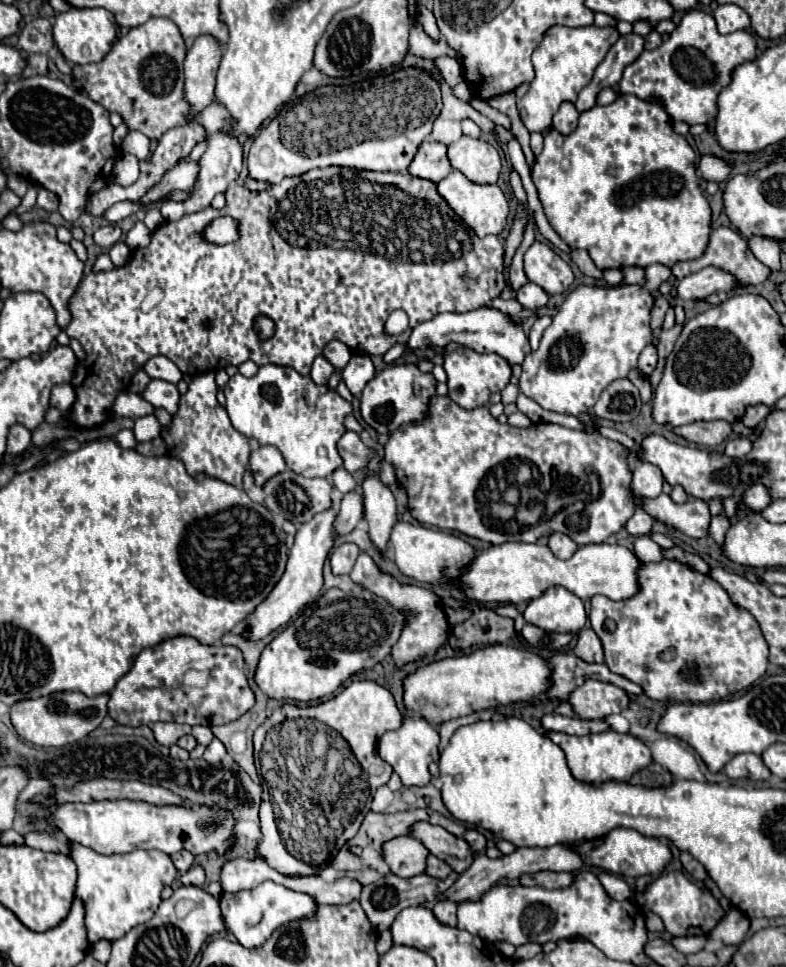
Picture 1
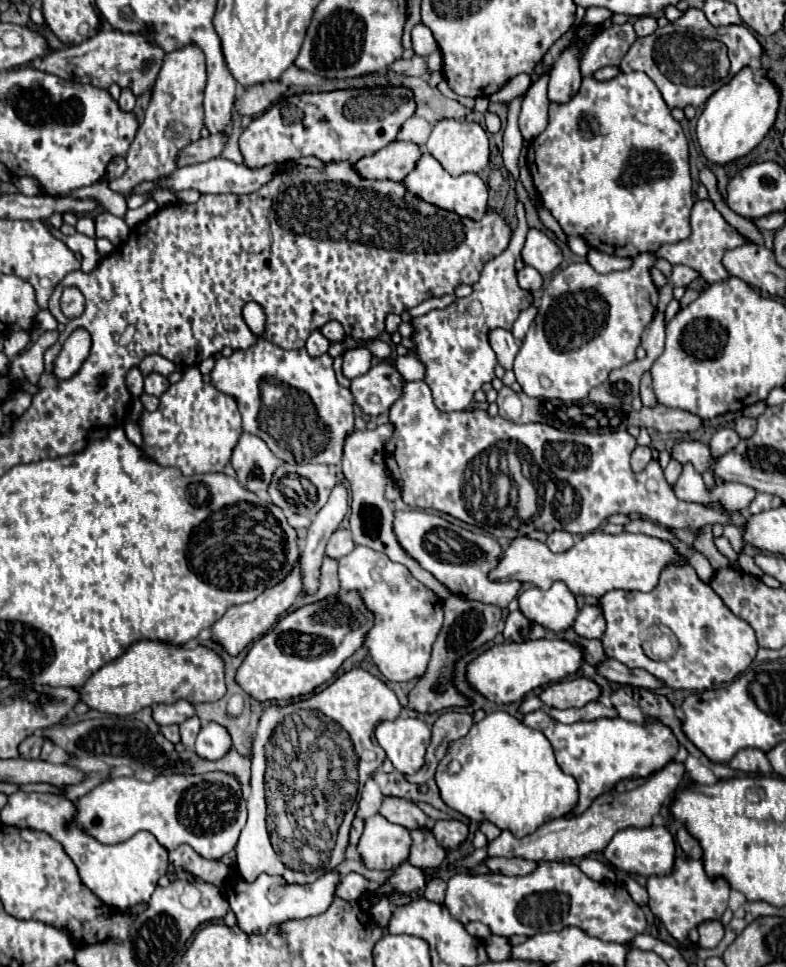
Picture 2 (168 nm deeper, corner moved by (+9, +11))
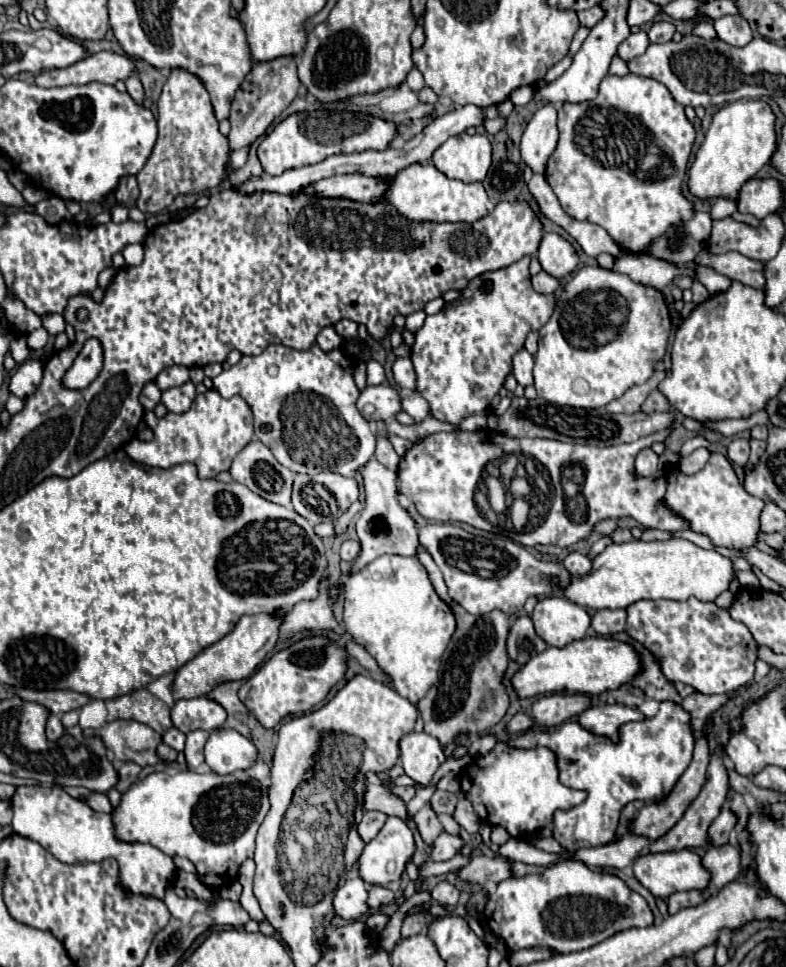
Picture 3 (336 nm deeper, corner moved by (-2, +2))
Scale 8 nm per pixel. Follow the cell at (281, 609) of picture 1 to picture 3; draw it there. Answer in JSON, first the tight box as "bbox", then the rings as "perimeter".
{"bbox":[173,614,283,698],"perimeter":[[[253,614],[243,616],[235,628],[223,636],[219,642],[207,646],[201,654],[197,654],[191,662],[177,670],[173,682],[173,698],[195,698],[207,694],[217,682],[227,680],[243,680],[251,676],[251,672],[265,660],[265,656],[275,648],[279,640],[279,626],[283,624],[283,616],[277,614]]]}

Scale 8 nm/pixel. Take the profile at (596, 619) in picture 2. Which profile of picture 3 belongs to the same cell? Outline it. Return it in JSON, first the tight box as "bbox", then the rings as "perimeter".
{"bbox":[591,610,627,636],"perimeter":[[[599,610],[591,618],[591,628],[599,636],[613,636],[613,634],[623,632],[627,628],[625,618],[627,618],[625,610]]]}

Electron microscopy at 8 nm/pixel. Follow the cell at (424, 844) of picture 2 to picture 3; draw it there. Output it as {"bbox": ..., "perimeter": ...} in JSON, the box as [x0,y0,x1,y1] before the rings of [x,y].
{"bbox":[415,804,443,846],"perimeter":[[[425,804],[425,806],[415,814],[415,824],[417,824],[417,830],[419,830],[419,834],[421,834],[421,838],[423,838],[423,842],[425,842],[427,846],[433,846],[435,838],[443,832],[443,826],[441,826],[441,822],[437,820],[435,812],[429,808],[429,804]]]}

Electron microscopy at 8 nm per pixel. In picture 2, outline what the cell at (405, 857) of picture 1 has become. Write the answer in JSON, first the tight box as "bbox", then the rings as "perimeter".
{"bbox":[358,815,410,869],"perimeter":[[[382,815],[366,821],[358,841],[358,853],[368,869],[396,869],[408,859],[410,833],[402,825],[392,825]]]}

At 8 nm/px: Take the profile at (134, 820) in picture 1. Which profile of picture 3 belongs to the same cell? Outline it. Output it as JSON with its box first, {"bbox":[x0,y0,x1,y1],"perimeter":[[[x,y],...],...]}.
{"bbox":[111,770,269,890],"perimeter":[[[185,770],[173,776],[167,772],[153,772],[143,780],[131,784],[129,790],[121,794],[121,802],[113,808],[111,818],[115,826],[115,836],[121,842],[145,842],[163,850],[171,858],[183,856],[195,864],[197,876],[207,888],[219,890],[237,880],[237,870],[241,862],[253,856],[255,834],[267,810],[269,810],[267,788],[261,786],[255,778],[247,778],[243,770],[237,770],[227,776],[215,772],[199,774],[193,770]]]}

